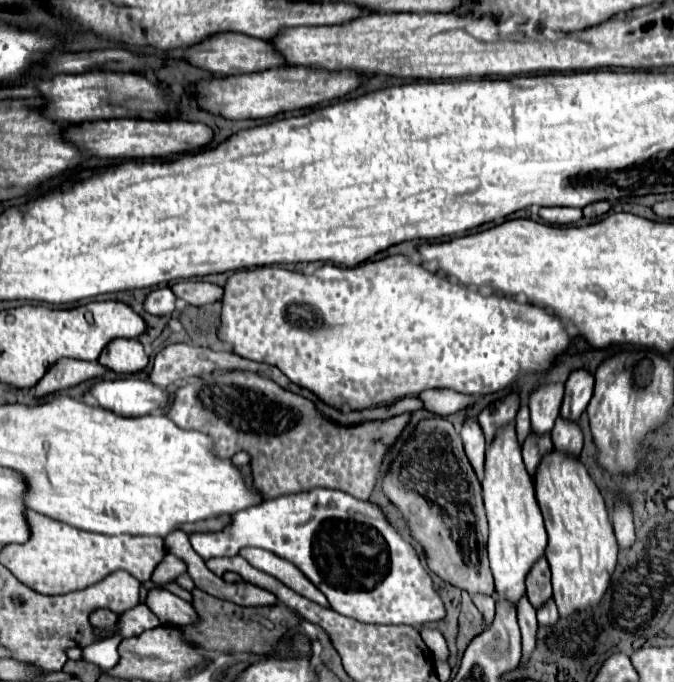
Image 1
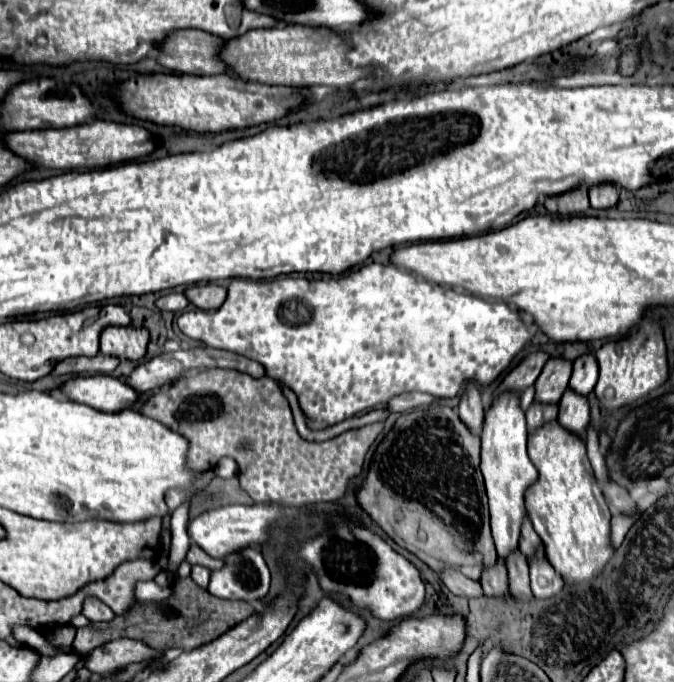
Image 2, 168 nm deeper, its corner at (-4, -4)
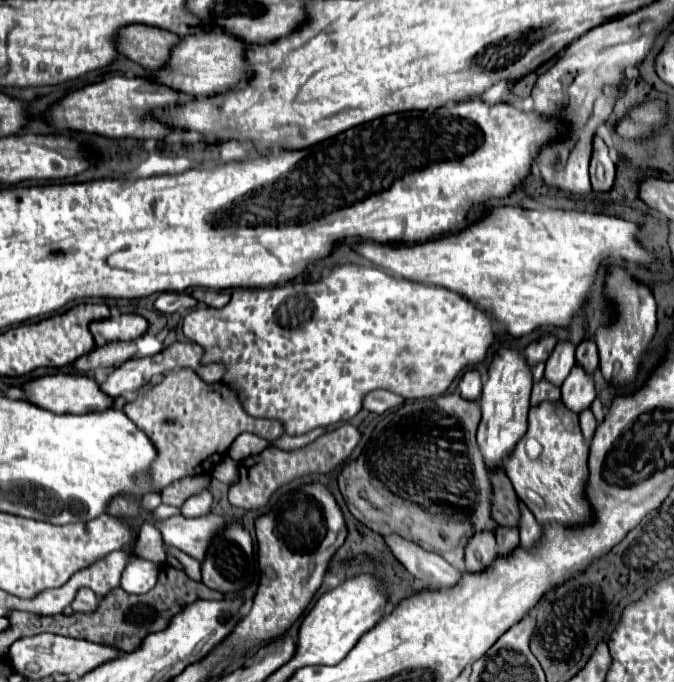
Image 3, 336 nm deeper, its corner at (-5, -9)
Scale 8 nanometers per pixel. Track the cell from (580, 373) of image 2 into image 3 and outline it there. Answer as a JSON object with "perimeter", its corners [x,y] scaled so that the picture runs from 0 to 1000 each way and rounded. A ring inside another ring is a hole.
{"perimeter":[[[866,497],[855,509],[855,535],[869,541],[869,547],[875,547],[875,550],[884,547],[884,541],[887,541],[887,515],[884,515],[884,503],[878,497]]]}

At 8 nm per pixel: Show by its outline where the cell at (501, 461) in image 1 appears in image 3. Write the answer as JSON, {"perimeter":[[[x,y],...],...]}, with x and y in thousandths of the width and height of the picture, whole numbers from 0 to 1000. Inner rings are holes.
{"perimeter":[[[742,512],[733,521],[733,529],[724,544],[724,559],[712,582],[715,617],[709,626],[709,655],[727,694],[736,688],[748,688],[748,676],[760,667],[766,650],[783,632],[786,570],[789,570],[789,544],[780,535],[774,518],[763,512]]]}

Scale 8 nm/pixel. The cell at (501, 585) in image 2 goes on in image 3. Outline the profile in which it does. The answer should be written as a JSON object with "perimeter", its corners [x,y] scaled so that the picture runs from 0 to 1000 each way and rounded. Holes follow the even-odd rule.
{"perimeter":[[[706,782],[691,802],[691,837],[694,840],[718,840],[739,820],[736,790],[730,782]]]}

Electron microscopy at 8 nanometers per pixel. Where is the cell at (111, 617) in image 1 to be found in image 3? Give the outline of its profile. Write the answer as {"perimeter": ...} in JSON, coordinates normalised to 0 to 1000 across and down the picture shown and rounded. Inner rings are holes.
{"perimeter":[[[119,864],[110,884],[107,884],[107,893],[113,899],[139,899],[142,890],[145,890],[145,875],[134,867],[134,864]],[[122,867],[122,870],[119,870]]]}

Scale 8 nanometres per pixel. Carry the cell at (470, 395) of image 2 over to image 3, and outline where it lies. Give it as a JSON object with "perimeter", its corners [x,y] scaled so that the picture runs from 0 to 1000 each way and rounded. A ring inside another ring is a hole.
{"perimeter":[[[691,544],[682,559],[680,559],[680,570],[685,585],[694,588],[709,588],[715,579],[715,559],[712,559],[712,547],[709,544]]]}

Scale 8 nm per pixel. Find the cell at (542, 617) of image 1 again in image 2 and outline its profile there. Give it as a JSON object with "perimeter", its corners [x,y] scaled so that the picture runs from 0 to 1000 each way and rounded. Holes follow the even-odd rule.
{"perimeter":[[[806,798],[797,801],[794,815],[785,821],[785,836],[788,836],[788,865],[797,877],[815,877],[818,871],[826,871],[835,862],[835,848],[815,827]]]}

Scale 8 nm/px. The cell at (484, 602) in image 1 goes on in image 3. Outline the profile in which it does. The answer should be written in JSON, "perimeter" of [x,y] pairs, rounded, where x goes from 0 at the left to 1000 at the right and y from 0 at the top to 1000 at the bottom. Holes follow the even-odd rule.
{"perimeter":[[[579,784],[573,790],[579,799],[585,817],[623,852],[644,864],[668,864],[685,849],[685,837],[671,831],[665,823],[659,823],[653,814],[629,808],[626,802],[617,802],[614,796],[599,793],[591,784]]]}

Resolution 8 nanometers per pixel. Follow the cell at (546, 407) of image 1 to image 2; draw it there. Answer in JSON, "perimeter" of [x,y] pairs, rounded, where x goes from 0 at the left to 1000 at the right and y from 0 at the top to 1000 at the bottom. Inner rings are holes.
{"perimeter":[[[818,525],[794,560],[794,587],[803,592],[826,592],[835,572],[844,566],[847,540],[847,528]]]}

